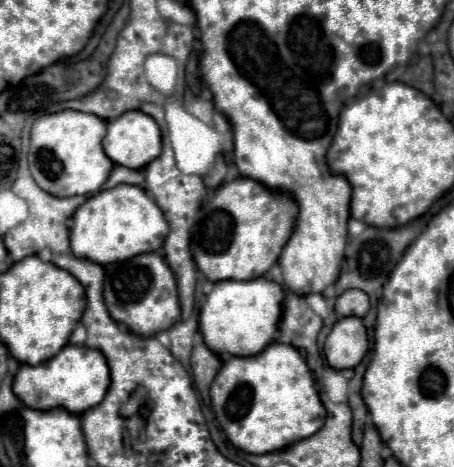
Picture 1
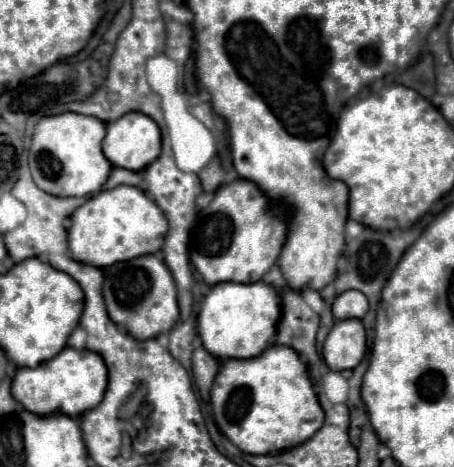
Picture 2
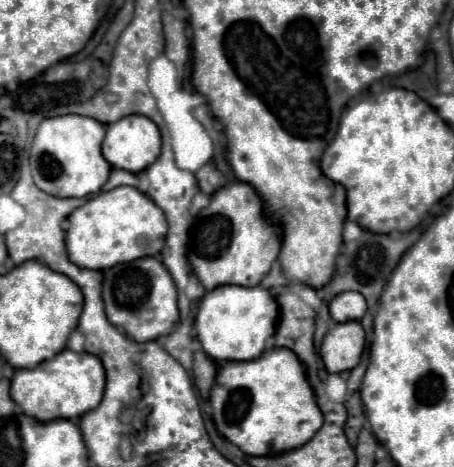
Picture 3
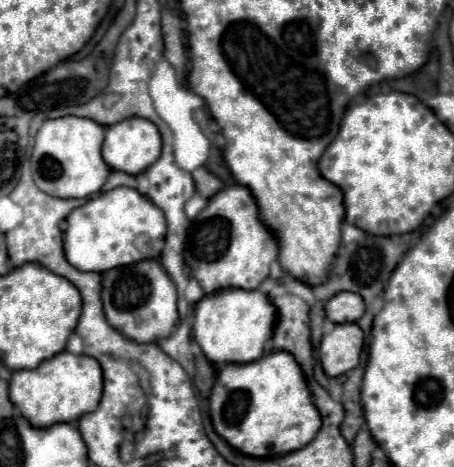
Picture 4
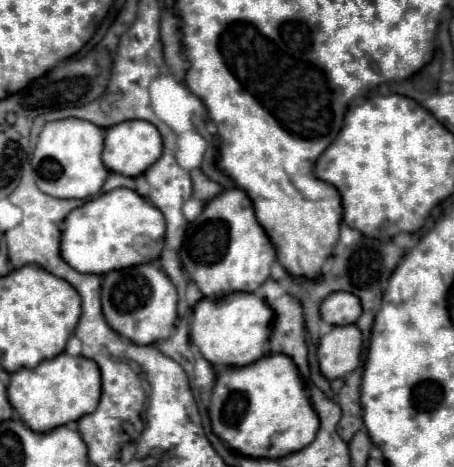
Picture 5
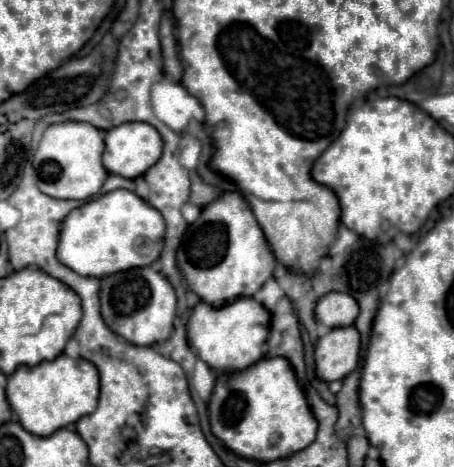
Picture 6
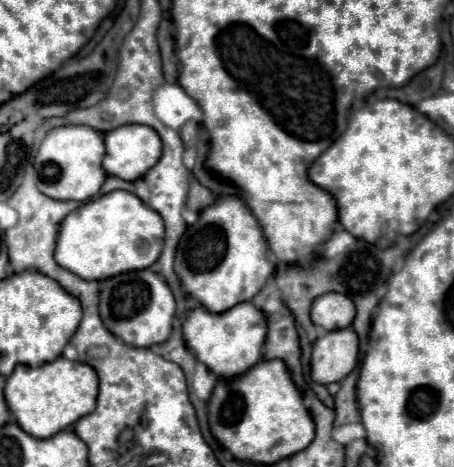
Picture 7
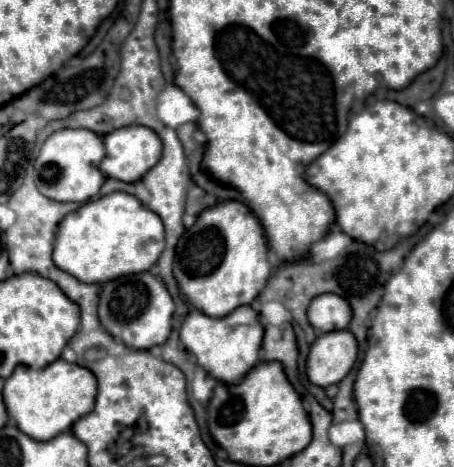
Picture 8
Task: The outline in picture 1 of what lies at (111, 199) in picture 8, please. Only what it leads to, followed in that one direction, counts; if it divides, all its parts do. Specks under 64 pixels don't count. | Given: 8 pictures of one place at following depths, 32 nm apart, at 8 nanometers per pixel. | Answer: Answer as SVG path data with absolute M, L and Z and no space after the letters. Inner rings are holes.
M118 184L112 190L94 194L74 212L70 222L70 248L76 258L106 266L120 260L130 260L138 254L160 250L166 234L168 222L156 202L146 196L146 190L140 186Z

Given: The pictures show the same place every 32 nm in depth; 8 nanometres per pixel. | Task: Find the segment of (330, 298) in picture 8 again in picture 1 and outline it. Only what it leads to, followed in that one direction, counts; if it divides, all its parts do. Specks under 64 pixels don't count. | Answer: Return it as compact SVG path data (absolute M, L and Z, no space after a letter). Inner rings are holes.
M346 290L336 298L336 306L334 306L338 318L346 318L346 316L364 318L368 308L370 308L368 296L362 290Z

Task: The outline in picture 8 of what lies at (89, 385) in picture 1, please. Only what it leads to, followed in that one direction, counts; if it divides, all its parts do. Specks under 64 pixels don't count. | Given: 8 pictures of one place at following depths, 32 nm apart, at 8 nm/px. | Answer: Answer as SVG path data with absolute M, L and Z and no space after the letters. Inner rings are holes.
M58 358L44 370L18 366L14 374L4 382L2 396L8 416L16 422L20 432L32 436L34 440L52 440L52 436L68 432L80 416L94 408L96 378L92 372L88 372L88 368Z

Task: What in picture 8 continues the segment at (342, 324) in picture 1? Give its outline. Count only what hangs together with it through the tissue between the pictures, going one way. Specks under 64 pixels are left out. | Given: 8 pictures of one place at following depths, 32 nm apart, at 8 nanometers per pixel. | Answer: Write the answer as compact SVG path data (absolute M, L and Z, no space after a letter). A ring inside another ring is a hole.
M348 330L318 336L306 360L306 376L312 384L326 388L338 384L354 366L358 356L356 338Z

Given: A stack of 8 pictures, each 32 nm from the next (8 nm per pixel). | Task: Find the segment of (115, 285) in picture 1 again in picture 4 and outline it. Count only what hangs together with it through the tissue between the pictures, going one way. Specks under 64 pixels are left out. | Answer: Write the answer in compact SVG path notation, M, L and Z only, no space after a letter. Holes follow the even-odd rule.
M156 260L120 266L102 274L102 304L108 324L138 344L158 342L172 334L178 320L176 300L176 286Z

